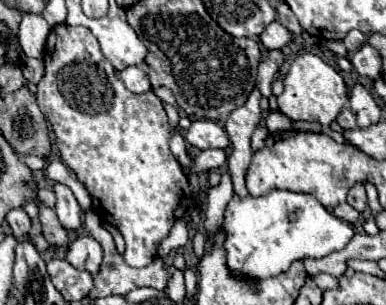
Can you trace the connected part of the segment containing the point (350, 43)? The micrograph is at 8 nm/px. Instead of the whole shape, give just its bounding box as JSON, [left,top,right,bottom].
[344,31,366,51]

